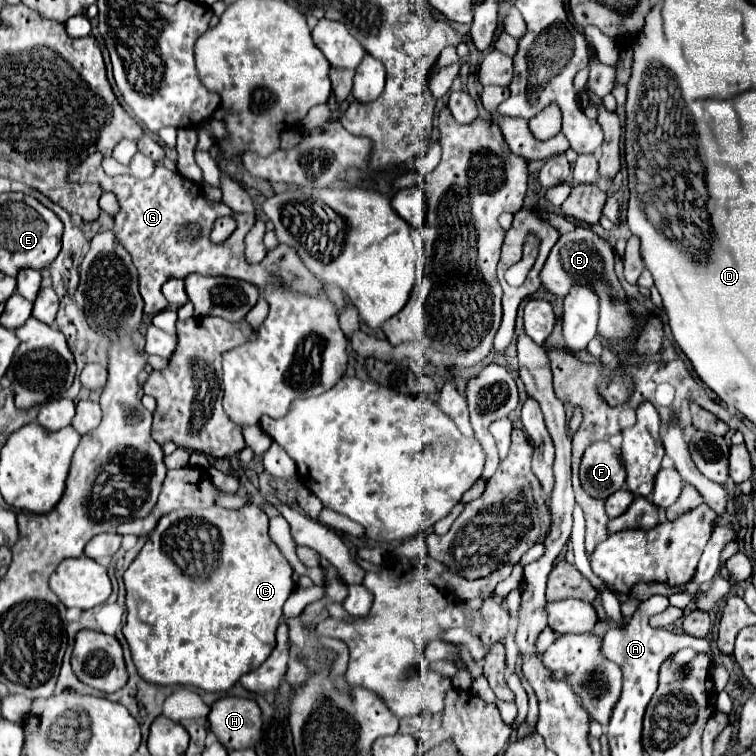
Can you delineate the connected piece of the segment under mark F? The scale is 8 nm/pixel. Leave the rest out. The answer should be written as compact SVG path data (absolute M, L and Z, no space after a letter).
M609 442L591 444L581 460L581 486L591 498L609 498L625 486L625 468L619 450Z

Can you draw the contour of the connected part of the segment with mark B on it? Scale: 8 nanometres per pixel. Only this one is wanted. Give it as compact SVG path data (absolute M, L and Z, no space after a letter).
M577 226L573 232L561 234L557 244L551 248L549 258L541 270L541 284L543 288L559 298L567 296L567 290L571 290L575 284L587 284L595 290L599 296L599 326L597 334L611 344L611 348L619 348L623 342L629 342L629 338L635 334L637 318L631 312L629 298L615 274L615 252L609 240L599 236L589 226Z

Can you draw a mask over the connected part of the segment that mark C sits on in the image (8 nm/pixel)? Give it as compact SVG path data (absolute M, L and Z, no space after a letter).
M249 504L241 510L227 510L221 506L203 508L199 512L175 510L175 512L169 512L167 516L163 516L159 520L159 524L155 526L155 530L149 534L149 540L145 542L139 556L131 562L131 566L123 574L123 582L125 582L125 590L127 590L127 624L123 626L123 634L129 642L133 662L135 662L139 676L147 682L161 684L161 686L195 686L195 688L203 688L207 692L229 690L245 672L259 668L259 664L263 664L267 660L267 656L273 652L275 630L277 630L279 620L283 618L283 604L295 590L295 582L293 582L291 574L293 574L293 570L291 570L289 562L285 560L285 556L281 554L277 544L269 538L267 514L255 504Z

